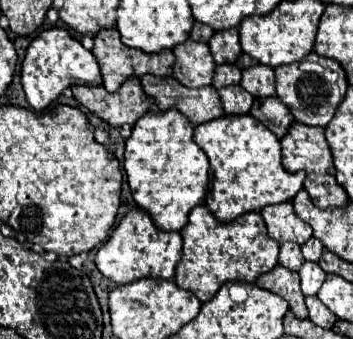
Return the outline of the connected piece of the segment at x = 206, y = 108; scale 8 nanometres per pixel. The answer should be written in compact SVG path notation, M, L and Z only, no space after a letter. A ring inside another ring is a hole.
M142 76L142 88L148 96L156 100L160 110L176 108L180 110L194 126L218 118L224 114L218 92L214 86L208 88L186 88L174 78L158 78L158 76Z

